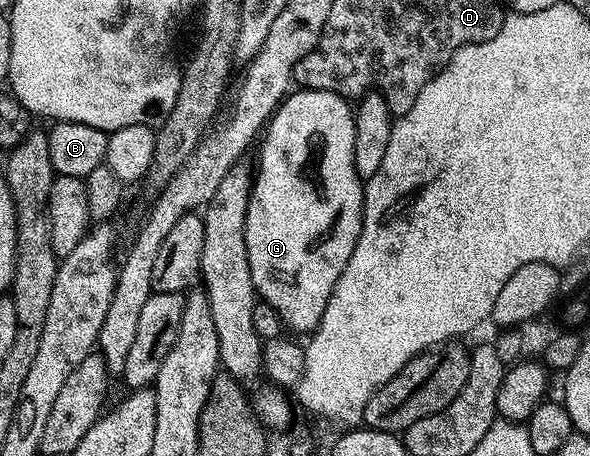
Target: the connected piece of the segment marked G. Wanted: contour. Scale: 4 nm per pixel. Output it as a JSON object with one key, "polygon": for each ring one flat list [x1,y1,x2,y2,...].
{"polygon":[[298,89,293,93,287,94,286,98,278,104,277,111,270,116,265,128,264,134,261,136,260,144,262,148,258,151,258,171,256,167,256,174,253,176,250,184,250,200,248,201,248,217,244,225,244,241,248,245,248,269,252,269,252,285,254,286,257,298,263,303,272,305,272,309,276,309,276,313,282,318,283,324,287,328,290,327,294,331,306,331,305,333,313,332,314,328,318,326,320,317,324,313,324,309,328,305,328,301,332,297,332,289,336,285,336,281,340,277,340,273,344,273,344,265,348,265,348,257,352,257,352,249,356,249,356,241,362,232,362,197,364,194,363,180,358,178,356,173,356,165,354,164,354,142,356,141,356,133,354,132,354,111,351,104,343,99,341,95,332,93,331,91,311,91,309,89]]}

